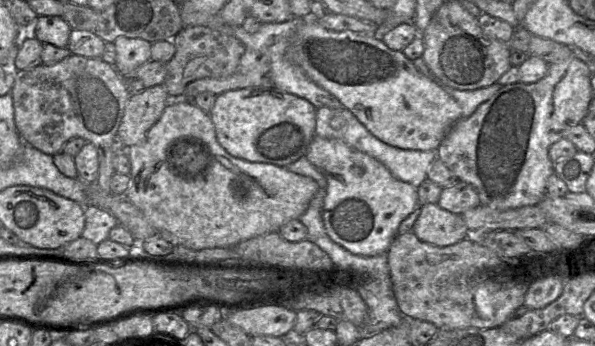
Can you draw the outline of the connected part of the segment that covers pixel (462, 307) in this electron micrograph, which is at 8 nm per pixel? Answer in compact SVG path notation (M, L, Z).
M413 231L398 233L387 250L392 289L401 313L413 319L430 322L438 330L499 328L523 306L528 284L512 280L490 281L483 274L485 269L505 260L508 259L500 258L479 244L473 235L453 245L440 247L419 240Z

